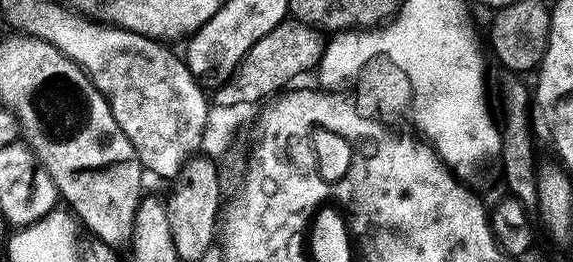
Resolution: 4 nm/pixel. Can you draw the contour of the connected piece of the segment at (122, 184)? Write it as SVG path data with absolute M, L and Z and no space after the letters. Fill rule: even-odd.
M36 139L33 156L50 173L59 198L72 203L71 210L106 245L127 244L132 237L136 206L140 203L142 164L128 139L108 139L100 151L76 151L76 147L52 147Z

